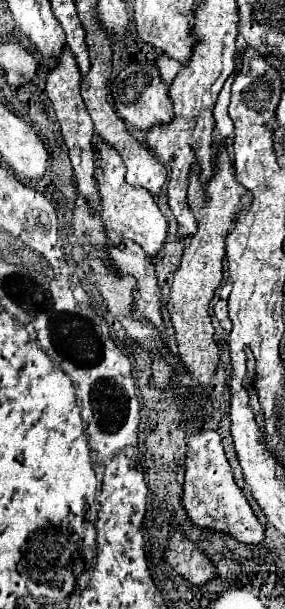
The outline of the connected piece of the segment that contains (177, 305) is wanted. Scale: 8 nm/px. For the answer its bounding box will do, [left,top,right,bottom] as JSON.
[169,146,251,384]

